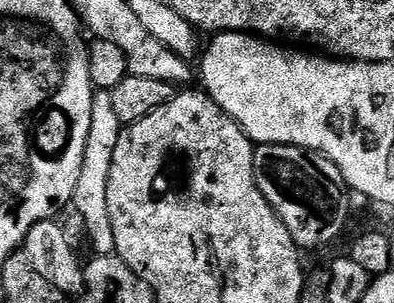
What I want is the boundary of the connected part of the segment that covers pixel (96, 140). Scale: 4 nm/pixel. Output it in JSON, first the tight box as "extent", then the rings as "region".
{"extent":[72,90,123,256],"region":[[[106,90],[97,91],[93,98],[88,146],[84,146],[84,166],[80,166],[80,182],[76,182],[72,208],[78,211],[78,216],[90,235],[90,244],[95,248],[93,251],[100,256],[115,255],[116,238],[112,238],[112,218],[108,218],[108,178],[112,174],[112,154],[116,154],[116,142],[123,127],[112,108],[111,93]]]}

